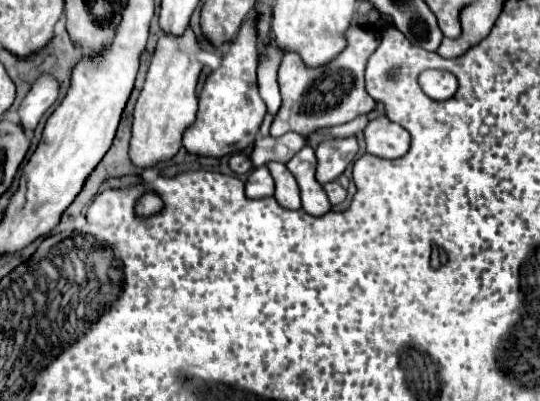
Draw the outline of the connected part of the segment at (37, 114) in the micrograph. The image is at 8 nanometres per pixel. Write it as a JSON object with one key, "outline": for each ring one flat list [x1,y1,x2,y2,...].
{"outline":[[40,75,36,79,36,83,32,85,32,89,28,91,28,95,24,97,24,101,18,109,20,111,20,125,28,133,32,133,36,129,44,111,56,103,58,89,60,89,60,83,52,75]]}

